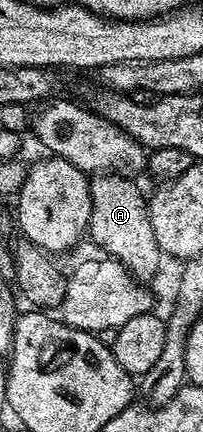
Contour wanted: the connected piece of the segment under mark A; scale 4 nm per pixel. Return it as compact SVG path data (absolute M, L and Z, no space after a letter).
M99 172L90 179L91 225L89 238L100 246L104 255L118 260L125 269L143 274L159 270L161 251L151 223L148 199L139 191L138 181L118 172Z

